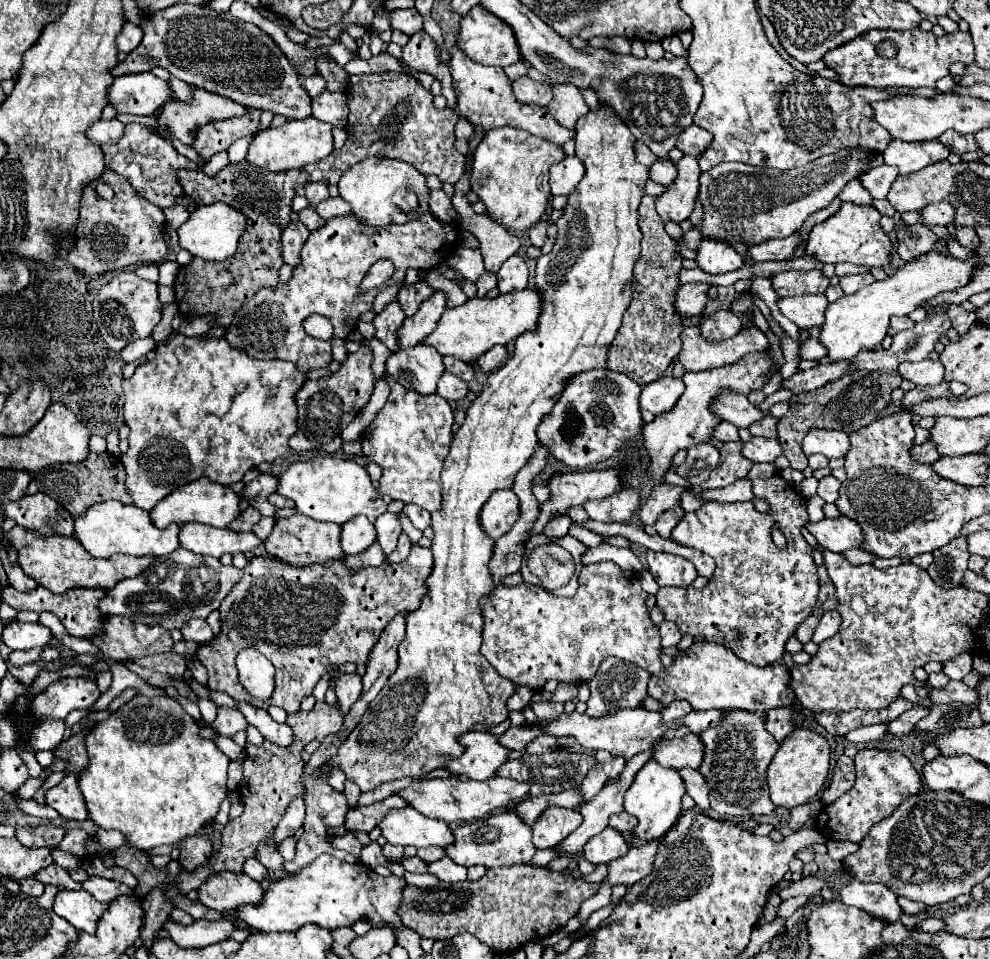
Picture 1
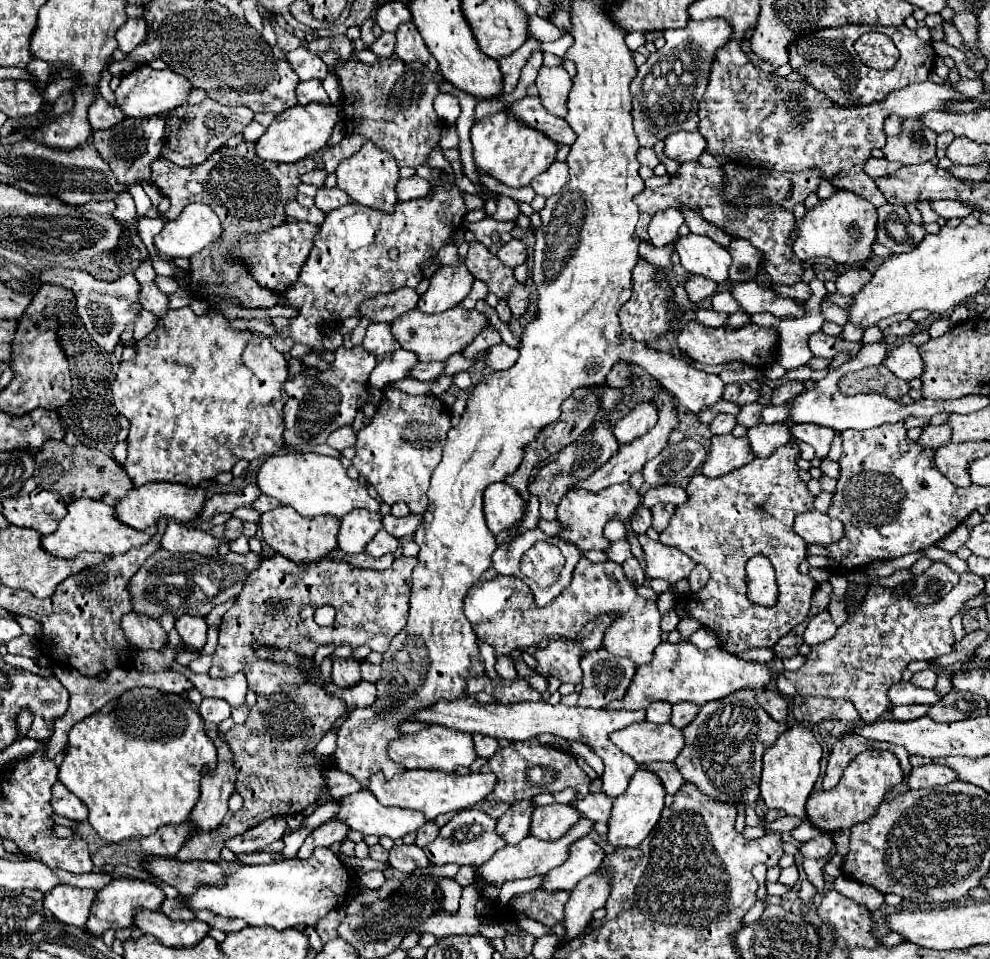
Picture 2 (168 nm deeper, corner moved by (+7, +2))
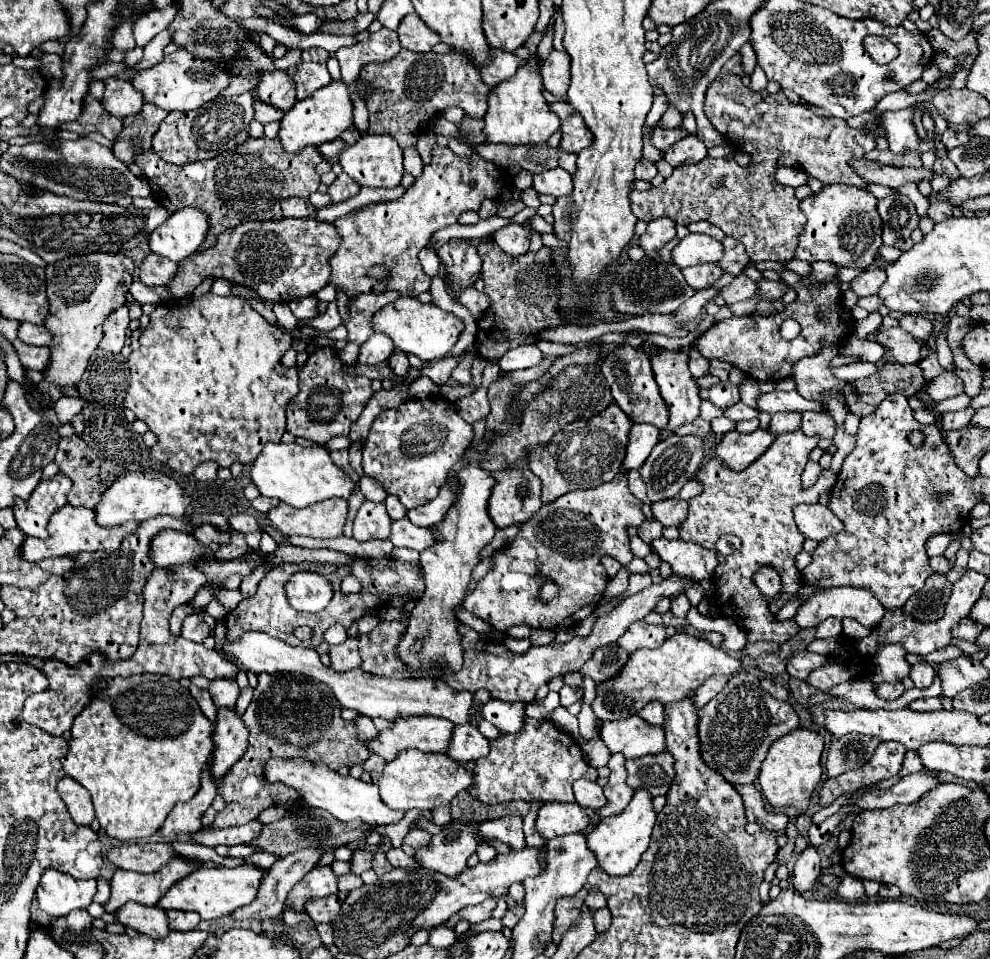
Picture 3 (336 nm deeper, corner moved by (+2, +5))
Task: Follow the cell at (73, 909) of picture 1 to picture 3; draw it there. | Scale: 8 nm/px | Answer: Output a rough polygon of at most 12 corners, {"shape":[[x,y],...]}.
{"shape":[[46,869],[36,889],[40,909],[66,917],[88,909],[96,881]]}

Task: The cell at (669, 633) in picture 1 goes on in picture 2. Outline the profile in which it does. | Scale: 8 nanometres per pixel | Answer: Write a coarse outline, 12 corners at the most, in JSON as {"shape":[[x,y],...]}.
{"shape":[[675,610],[663,614],[661,630],[671,632],[679,624]]}

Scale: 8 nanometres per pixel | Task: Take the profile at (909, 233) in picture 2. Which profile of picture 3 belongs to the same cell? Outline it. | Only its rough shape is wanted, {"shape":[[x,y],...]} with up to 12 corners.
{"shape":[[878,201],[884,245],[908,251],[922,241],[914,203]]}

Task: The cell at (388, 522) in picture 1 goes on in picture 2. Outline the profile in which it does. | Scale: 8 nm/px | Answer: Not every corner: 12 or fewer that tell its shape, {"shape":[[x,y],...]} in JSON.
{"shape":[[421,514],[405,518],[383,516],[383,528],[397,538],[413,534],[421,524]]}

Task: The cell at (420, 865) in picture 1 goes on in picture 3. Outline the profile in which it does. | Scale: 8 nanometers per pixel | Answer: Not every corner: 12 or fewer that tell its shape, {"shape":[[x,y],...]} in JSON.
{"shape":[[412,829],[402,843],[406,855],[416,851],[432,839],[422,829]]}

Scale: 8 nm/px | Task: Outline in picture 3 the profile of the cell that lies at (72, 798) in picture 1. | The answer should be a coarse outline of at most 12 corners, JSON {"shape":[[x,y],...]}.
{"shape":[[72,777],[58,783],[58,795],[78,825],[94,819],[92,797]]}

